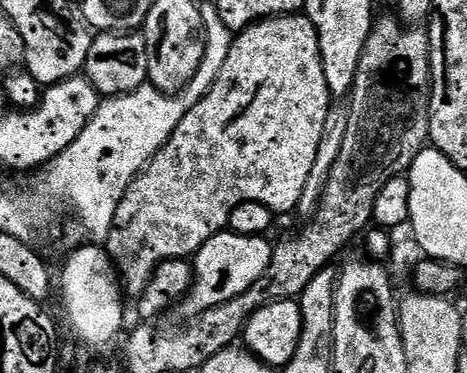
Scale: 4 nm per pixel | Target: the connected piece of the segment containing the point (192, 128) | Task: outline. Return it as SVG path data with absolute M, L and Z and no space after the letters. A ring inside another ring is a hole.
M270 17L236 34L217 76L217 84L183 115L169 142L129 184L115 211L107 252L113 259L124 292L128 296L130 293L133 299L140 298L161 262L192 258L207 239L228 226L231 211L235 211L239 203L254 201L263 203L274 214L292 214L314 166L330 110L331 94L327 75L323 75L319 39L308 17Z

